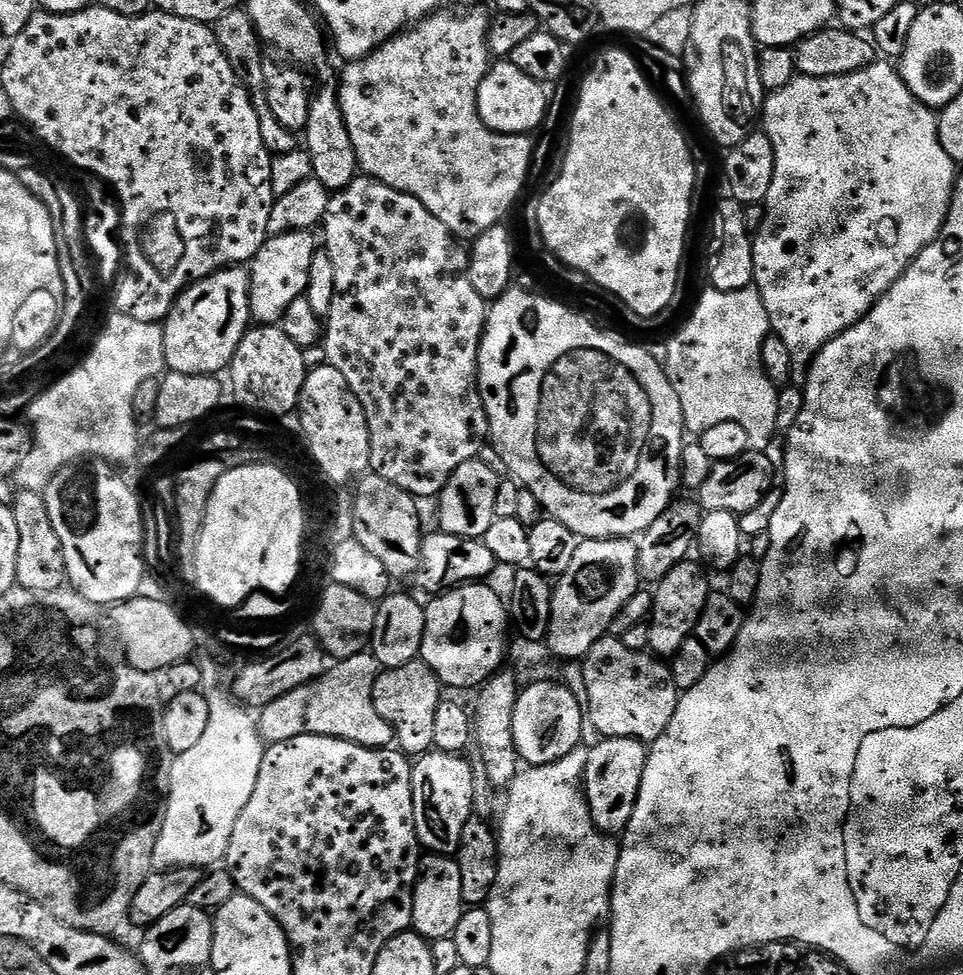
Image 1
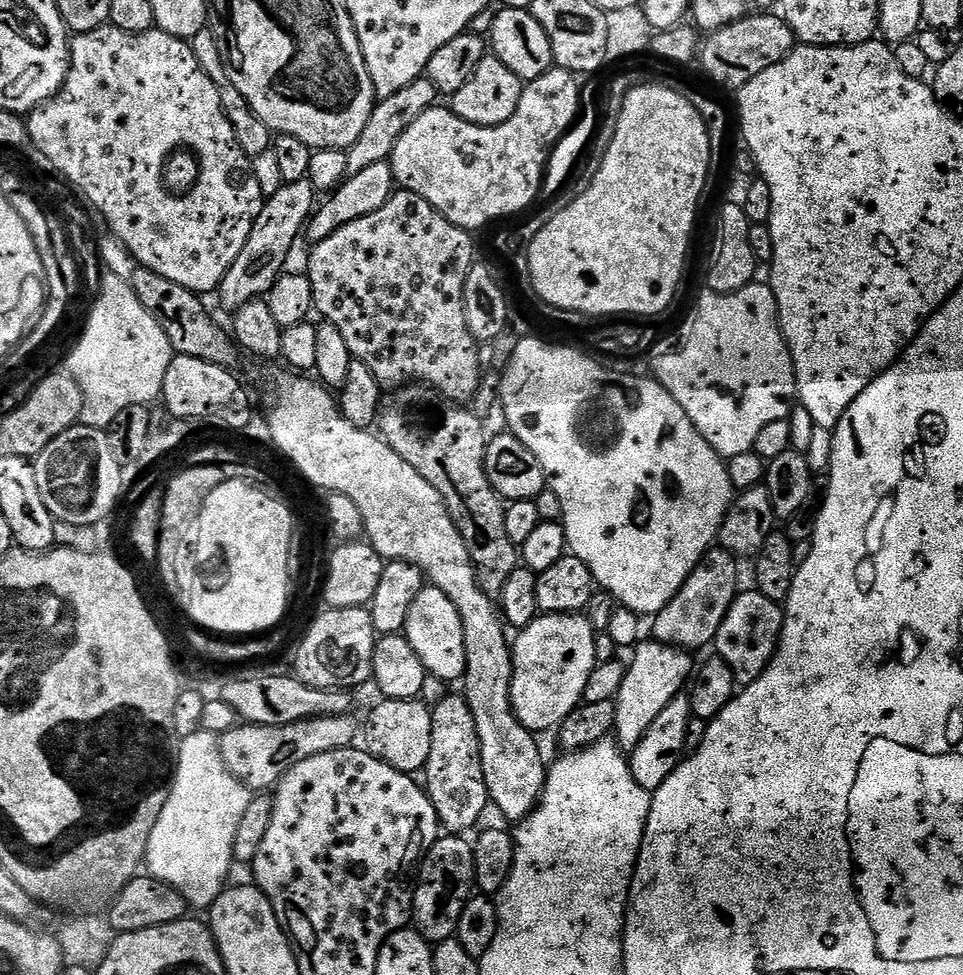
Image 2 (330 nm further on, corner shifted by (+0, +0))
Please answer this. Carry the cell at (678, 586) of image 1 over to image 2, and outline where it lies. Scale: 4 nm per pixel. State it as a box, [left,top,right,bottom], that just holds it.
[614,638,694,750]

